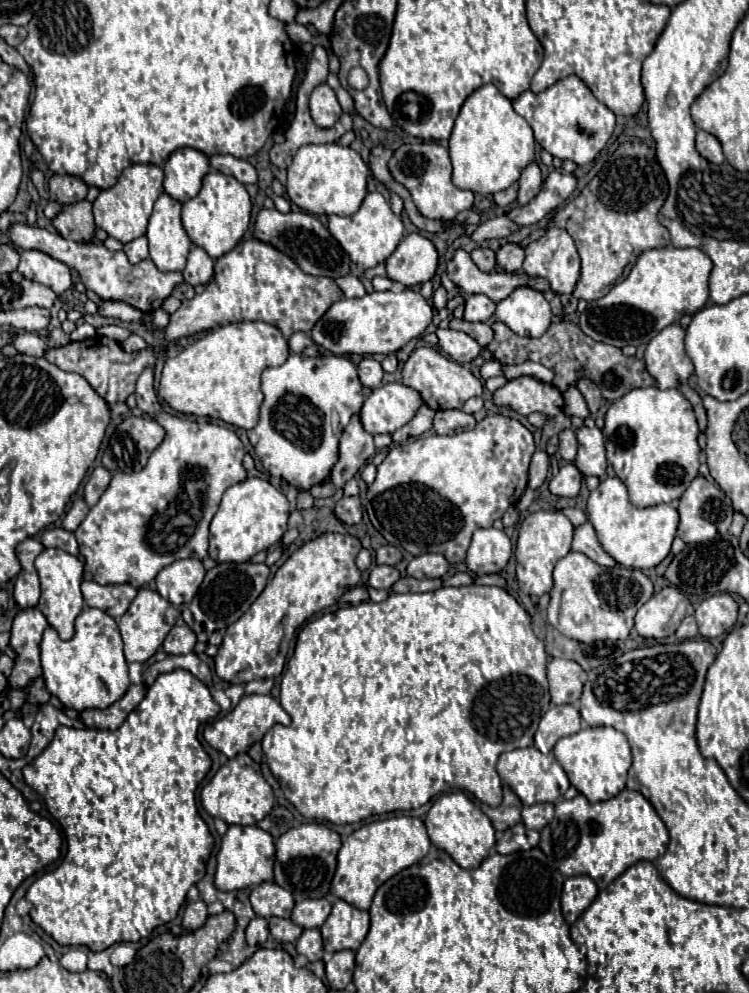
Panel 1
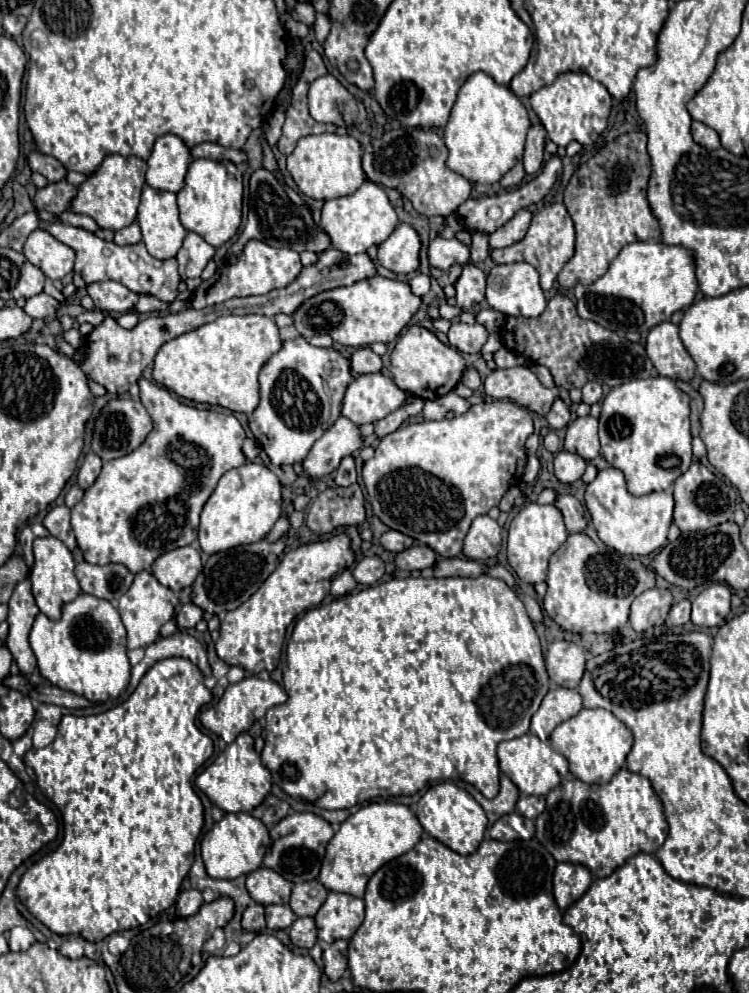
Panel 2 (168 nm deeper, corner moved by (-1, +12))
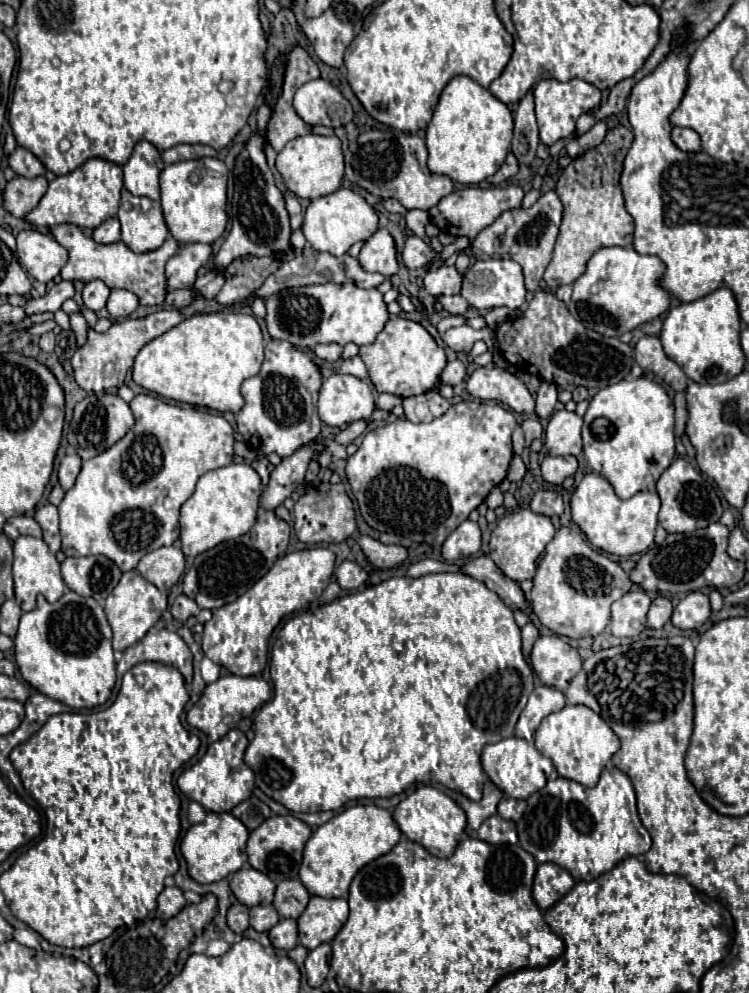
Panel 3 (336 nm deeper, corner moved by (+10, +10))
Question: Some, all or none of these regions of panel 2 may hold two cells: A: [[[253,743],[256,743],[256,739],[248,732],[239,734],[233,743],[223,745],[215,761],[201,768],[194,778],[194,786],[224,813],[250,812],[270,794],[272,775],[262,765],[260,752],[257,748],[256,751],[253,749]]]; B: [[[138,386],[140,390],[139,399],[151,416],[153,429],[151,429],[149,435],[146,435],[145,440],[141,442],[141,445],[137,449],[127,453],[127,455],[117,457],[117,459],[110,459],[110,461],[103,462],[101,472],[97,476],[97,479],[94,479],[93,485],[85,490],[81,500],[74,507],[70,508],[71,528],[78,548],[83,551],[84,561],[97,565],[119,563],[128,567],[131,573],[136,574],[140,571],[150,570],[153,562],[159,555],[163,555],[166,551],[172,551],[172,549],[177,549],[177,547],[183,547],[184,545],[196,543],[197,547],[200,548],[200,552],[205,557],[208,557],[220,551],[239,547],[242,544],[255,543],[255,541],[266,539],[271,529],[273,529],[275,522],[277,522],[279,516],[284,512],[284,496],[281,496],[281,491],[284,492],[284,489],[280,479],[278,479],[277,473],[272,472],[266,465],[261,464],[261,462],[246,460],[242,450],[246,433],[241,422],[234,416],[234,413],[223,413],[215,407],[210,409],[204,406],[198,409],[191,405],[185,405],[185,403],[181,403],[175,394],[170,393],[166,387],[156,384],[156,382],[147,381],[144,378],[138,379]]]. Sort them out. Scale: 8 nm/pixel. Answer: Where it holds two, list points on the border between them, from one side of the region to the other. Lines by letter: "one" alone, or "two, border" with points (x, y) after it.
A: one
B: two, border (246, 461), (239, 466), (230, 468), (216, 482), (216, 485), (201, 507), (196, 543)

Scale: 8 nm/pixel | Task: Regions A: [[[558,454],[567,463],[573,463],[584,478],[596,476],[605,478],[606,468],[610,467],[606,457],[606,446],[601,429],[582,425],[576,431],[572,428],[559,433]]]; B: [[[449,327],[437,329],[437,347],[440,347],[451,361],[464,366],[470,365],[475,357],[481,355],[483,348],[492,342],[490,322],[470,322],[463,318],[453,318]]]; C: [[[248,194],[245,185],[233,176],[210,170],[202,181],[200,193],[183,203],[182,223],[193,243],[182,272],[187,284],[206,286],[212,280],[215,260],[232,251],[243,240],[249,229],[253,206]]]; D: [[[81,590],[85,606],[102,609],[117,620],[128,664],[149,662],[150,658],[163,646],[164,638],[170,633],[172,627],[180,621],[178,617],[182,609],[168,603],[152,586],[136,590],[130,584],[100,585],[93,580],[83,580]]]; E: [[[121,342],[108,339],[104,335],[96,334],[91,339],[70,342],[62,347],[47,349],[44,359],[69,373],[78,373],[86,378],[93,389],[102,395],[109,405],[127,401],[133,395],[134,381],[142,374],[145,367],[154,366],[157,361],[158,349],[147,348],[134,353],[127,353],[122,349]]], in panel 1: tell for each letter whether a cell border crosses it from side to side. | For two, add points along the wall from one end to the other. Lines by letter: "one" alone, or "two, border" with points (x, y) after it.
A: two, border (576, 431), (577, 450), (573, 460), (574, 463)
B: two, border (450, 328), (465, 332), (482, 348)
C: two, border (193, 244), (198, 244), (214, 260)
D: two, border (138, 590), (129, 605), (118, 620)
E: one

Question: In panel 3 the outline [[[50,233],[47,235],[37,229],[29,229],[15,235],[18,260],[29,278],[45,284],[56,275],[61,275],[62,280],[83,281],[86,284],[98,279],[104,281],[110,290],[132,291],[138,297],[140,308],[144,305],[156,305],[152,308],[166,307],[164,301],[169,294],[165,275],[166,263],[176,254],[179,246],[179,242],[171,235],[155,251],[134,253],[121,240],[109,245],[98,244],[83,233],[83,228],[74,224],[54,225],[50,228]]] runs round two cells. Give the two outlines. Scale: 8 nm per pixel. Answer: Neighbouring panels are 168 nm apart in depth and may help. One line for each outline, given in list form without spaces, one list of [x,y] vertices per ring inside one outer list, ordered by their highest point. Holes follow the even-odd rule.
[[[74,224],[54,225],[50,228],[50,233],[69,255],[66,266],[60,272],[62,280],[83,281],[86,284],[96,279],[102,280],[110,290],[132,291],[138,297],[140,308],[144,305],[156,305],[152,308],[166,307],[164,301],[169,294],[165,275],[166,263],[176,254],[179,246],[179,242],[176,242],[171,235],[164,241],[162,247],[155,251],[134,253],[121,240],[109,245],[98,244],[83,233],[83,228]]]
[[[29,229],[20,231],[15,239],[18,260],[29,278],[47,284],[66,266],[68,252],[51,234]]]

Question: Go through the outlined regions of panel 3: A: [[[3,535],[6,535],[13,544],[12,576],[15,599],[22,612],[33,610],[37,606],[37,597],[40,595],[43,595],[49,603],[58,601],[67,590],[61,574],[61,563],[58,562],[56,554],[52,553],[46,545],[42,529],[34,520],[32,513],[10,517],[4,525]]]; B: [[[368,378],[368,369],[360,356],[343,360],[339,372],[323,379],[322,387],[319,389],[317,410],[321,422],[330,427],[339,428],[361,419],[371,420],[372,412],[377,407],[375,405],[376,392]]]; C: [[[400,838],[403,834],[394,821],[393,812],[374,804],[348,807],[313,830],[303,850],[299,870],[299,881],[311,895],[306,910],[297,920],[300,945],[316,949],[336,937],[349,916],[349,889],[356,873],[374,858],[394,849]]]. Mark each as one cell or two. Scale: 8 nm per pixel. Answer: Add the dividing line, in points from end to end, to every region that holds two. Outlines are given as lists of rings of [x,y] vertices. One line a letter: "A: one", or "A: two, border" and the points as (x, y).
A: two, border (42, 538), (21, 535), (13, 544)
B: two, border (339, 372), (353, 375), (367, 380)
C: two, border (311, 896), (341, 897), (347, 900)

